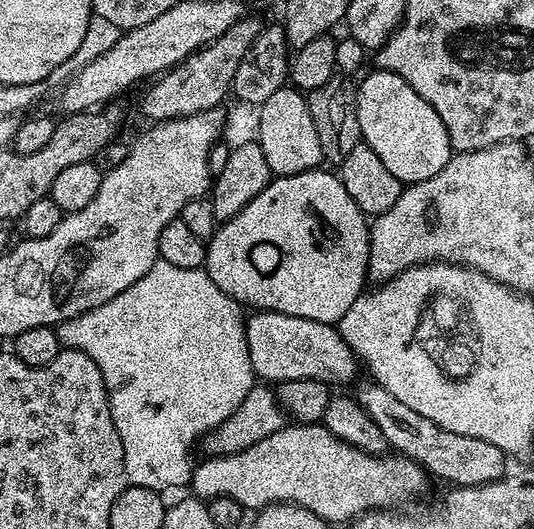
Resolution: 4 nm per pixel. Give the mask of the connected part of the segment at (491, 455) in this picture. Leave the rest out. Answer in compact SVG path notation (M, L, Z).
M373 380L360 381L353 391L353 397L359 403L359 407L369 414L370 419L381 428L388 447L395 446L400 455L411 458L418 466L422 466L428 475L440 478L443 482L451 482L452 487L456 486L484 486L487 482L497 482L504 477L503 458L505 451L489 444L480 438L471 436L457 436L457 432L449 432L433 420L425 420L413 408L401 404L385 388L381 388Z

